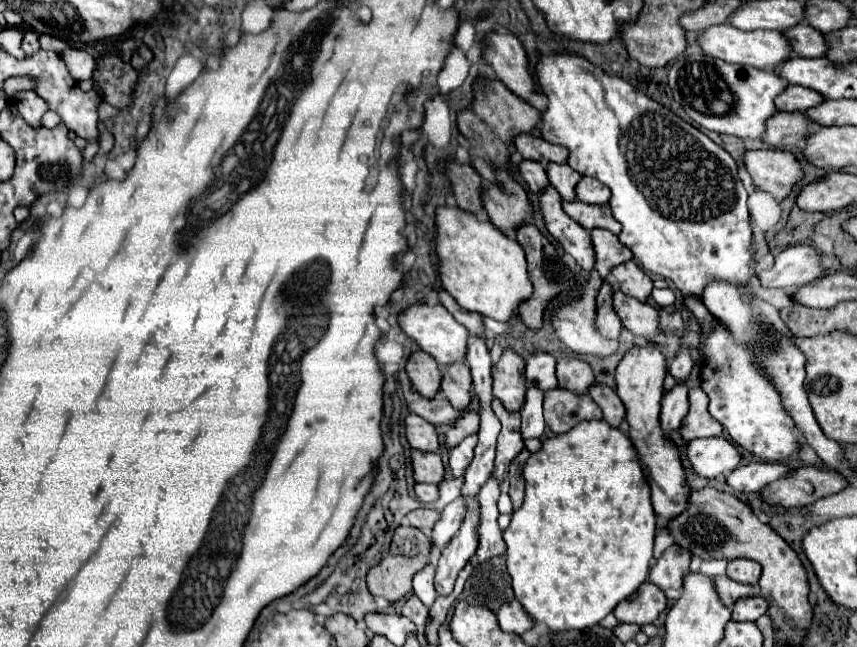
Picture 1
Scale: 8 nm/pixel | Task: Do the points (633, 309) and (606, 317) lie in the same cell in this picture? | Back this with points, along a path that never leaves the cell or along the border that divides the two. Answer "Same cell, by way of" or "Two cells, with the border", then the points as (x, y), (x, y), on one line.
Two cells, with the border (615, 286), (613, 296), (614, 307), (616, 308), (617, 314), (620, 316), (622, 327)

